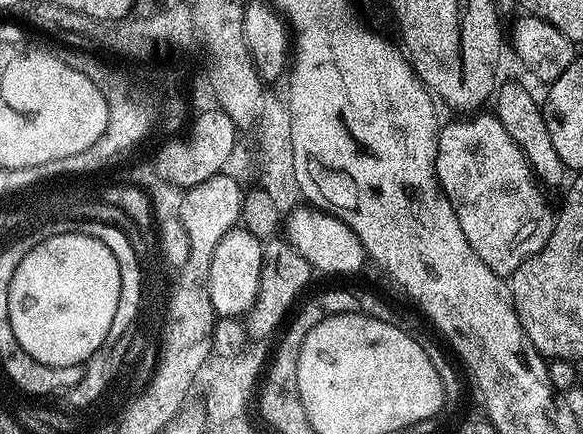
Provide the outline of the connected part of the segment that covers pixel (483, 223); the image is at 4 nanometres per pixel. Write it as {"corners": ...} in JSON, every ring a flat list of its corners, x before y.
{"corners":[[485,113,474,114,470,123,449,123,446,127,444,124,438,130,435,169,443,193,451,201,451,209,455,209,455,217,459,217,459,229,463,229,463,237,467,237,467,245,475,249,479,261,483,261,487,269,508,277,523,265,523,261,538,255,543,249,553,232,555,211,545,204,542,184,529,166,529,158,522,153,517,142,507,137,507,129,503,129,496,114,481,114]]}

